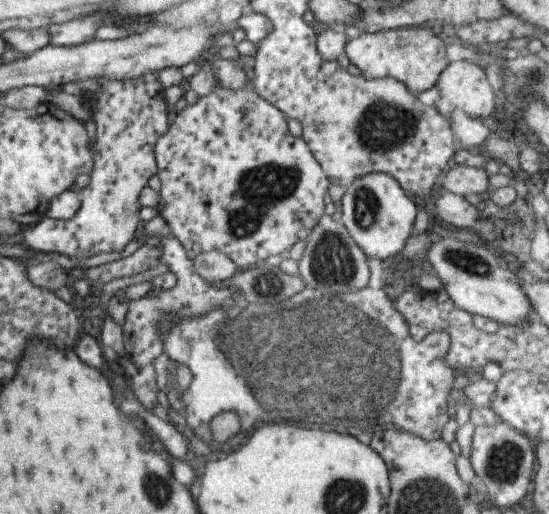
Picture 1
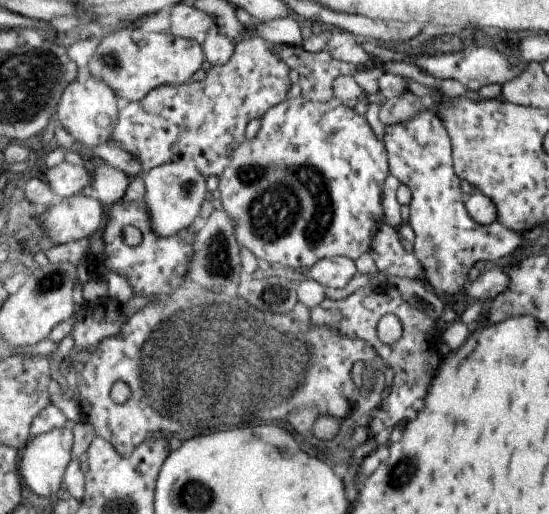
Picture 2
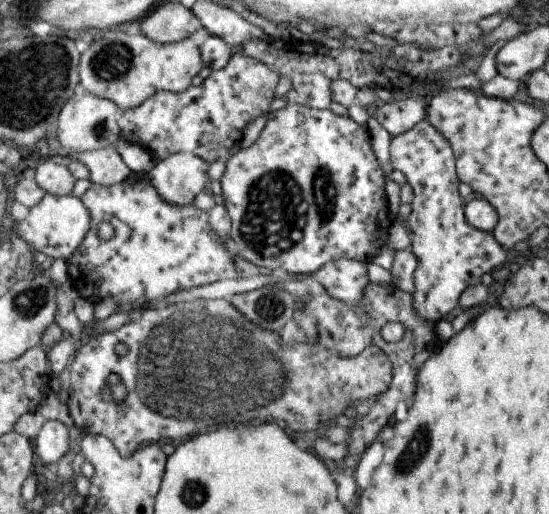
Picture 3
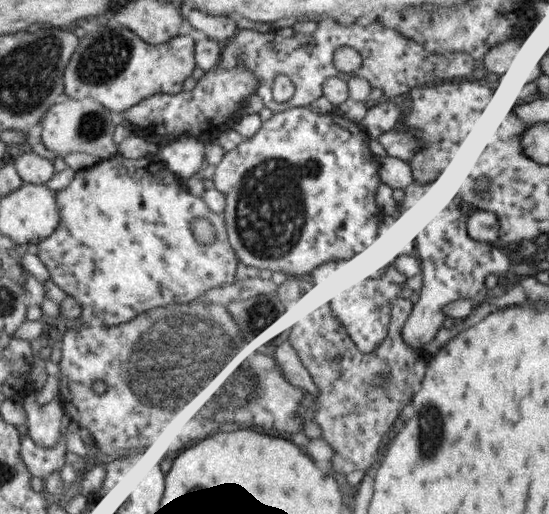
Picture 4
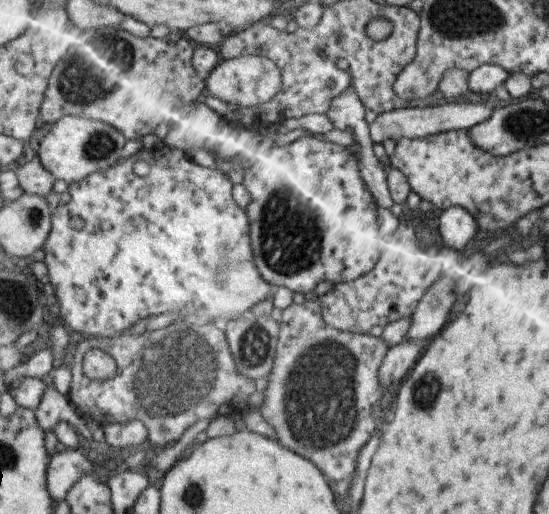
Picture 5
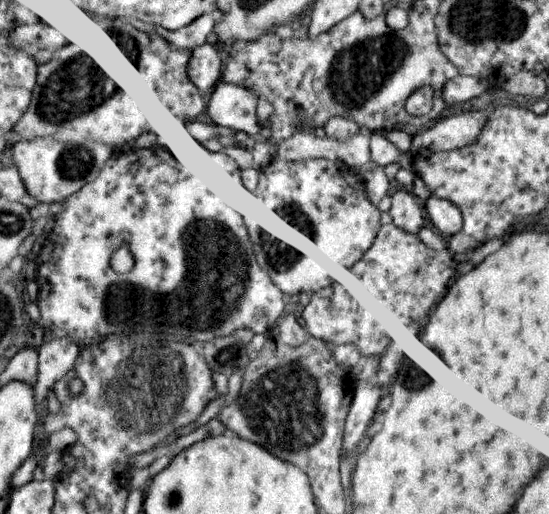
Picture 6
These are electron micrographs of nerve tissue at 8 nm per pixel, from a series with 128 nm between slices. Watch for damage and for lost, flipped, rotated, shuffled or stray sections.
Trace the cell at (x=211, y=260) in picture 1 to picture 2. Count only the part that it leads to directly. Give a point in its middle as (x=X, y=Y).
(x=337, y=272)

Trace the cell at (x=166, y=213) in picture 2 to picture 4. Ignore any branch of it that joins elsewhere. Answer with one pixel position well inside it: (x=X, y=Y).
(x=184, y=157)

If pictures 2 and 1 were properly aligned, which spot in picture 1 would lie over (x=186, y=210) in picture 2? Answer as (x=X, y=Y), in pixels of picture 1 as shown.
(x=362, y=210)

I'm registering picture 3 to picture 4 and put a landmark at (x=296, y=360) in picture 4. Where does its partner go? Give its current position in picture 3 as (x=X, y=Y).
(x=292, y=356)

